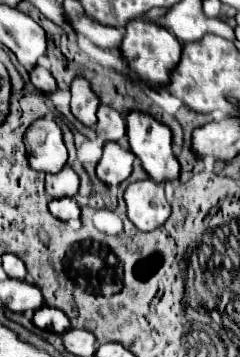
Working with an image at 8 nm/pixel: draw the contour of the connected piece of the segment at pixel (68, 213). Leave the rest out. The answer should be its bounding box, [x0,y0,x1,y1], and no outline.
[48,198,80,220]

